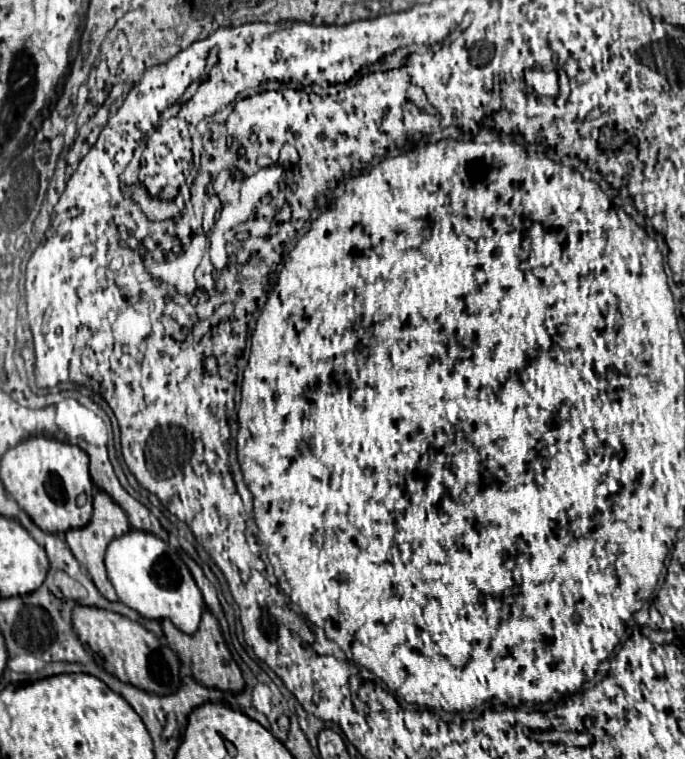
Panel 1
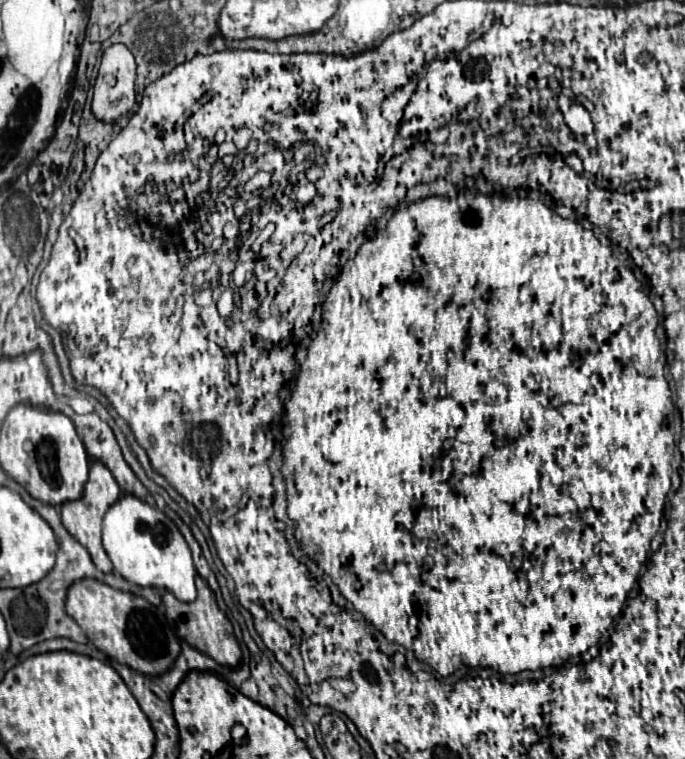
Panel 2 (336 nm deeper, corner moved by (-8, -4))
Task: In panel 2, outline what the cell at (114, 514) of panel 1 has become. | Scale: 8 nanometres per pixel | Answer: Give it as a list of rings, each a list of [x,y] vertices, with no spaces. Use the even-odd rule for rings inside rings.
[[[91,461],[89,467],[89,479],[85,483],[83,495],[75,501],[65,501],[59,509],[61,509],[61,519],[65,529],[83,545],[87,547],[93,563],[97,565],[97,569],[101,569],[103,573],[111,573],[113,571],[113,563],[107,557],[103,545],[101,545],[101,519],[105,515],[105,511],[111,507],[111,503],[115,503],[115,499],[121,497],[121,489],[115,481],[115,477],[111,475],[111,471],[101,463],[101,461]]]

